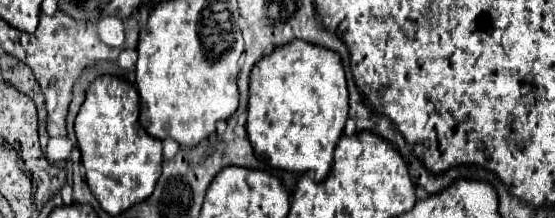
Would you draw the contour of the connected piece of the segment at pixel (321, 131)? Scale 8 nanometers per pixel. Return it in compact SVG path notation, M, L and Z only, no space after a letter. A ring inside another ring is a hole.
M301 40L289 42L261 58L261 62L257 62L249 74L249 116L245 124L247 138L255 150L255 156L265 160L271 168L293 174L313 174L317 182L323 182L331 170L333 150L343 134L347 112L347 82L341 58L321 46Z

